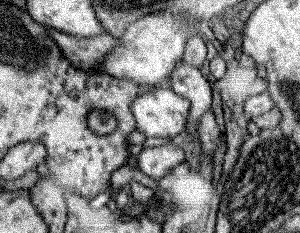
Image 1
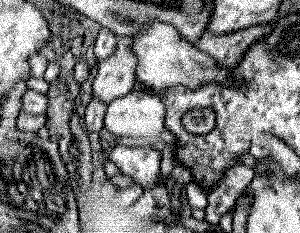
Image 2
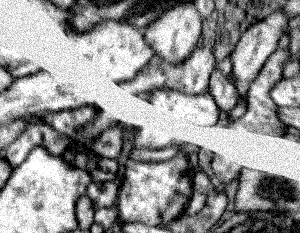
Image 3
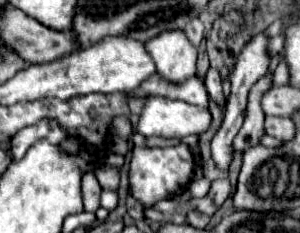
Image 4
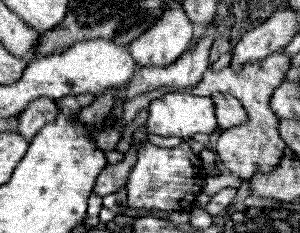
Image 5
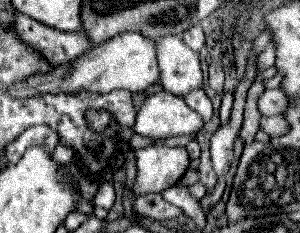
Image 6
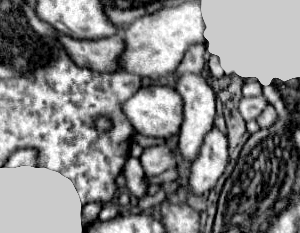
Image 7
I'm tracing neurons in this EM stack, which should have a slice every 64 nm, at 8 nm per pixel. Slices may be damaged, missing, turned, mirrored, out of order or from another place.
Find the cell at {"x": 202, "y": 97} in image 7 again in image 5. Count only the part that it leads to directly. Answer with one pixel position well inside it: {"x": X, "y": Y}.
{"x": 171, "y": 38}

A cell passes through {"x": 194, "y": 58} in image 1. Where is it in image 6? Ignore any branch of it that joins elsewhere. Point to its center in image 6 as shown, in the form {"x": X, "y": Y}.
{"x": 194, "y": 38}

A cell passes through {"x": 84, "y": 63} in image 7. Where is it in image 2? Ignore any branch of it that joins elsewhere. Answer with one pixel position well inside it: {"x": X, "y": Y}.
{"x": 226, "y": 50}

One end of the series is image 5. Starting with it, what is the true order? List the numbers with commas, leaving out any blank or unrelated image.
5, 3, 4, 6, 2, 1, 7

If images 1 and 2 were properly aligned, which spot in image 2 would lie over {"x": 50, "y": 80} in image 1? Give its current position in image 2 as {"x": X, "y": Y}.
{"x": 249, "y": 80}

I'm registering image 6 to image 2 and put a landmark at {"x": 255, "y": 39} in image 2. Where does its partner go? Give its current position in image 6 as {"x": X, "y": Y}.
{"x": 44, "y": 39}

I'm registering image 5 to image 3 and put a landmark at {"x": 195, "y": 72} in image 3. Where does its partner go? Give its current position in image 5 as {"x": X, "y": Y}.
{"x": 191, "y": 80}

